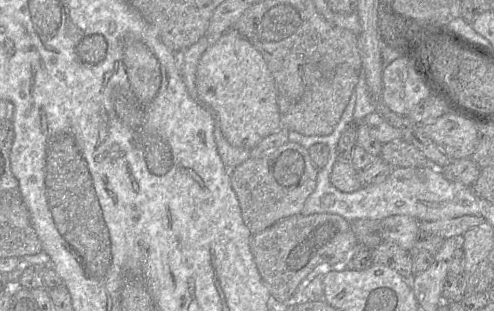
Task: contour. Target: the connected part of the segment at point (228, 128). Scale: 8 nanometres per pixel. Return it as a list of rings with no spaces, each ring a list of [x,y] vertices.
[[[235,29],[213,41],[196,70],[198,101],[213,111],[225,139],[233,146],[252,149],[282,126],[274,78],[259,51]]]

